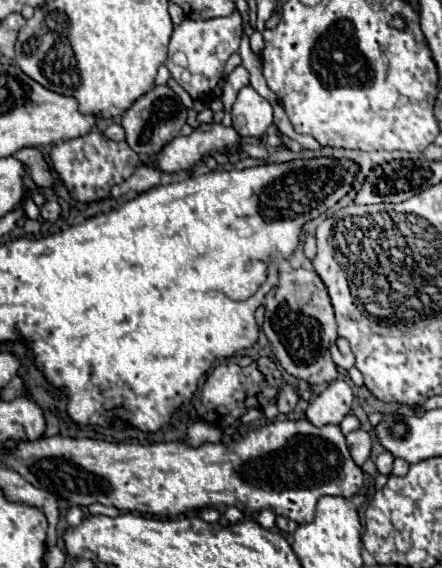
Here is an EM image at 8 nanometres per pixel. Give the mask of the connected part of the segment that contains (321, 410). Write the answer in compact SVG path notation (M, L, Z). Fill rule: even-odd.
M338 378L330 382L330 386L310 402L306 416L318 428L326 424L340 424L342 418L350 412L352 400L352 388L348 386L348 382Z

